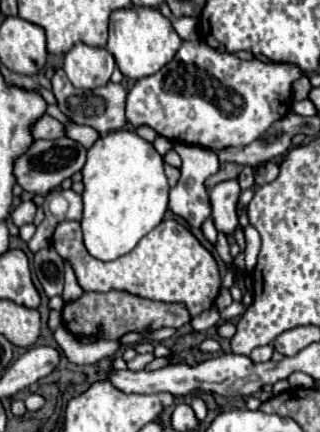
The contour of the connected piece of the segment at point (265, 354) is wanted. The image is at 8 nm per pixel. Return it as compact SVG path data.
M265 344L265 346L257 346L257 348L249 354L249 358L251 358L253 362L267 362L267 360L271 360L271 354L273 354L273 344Z

